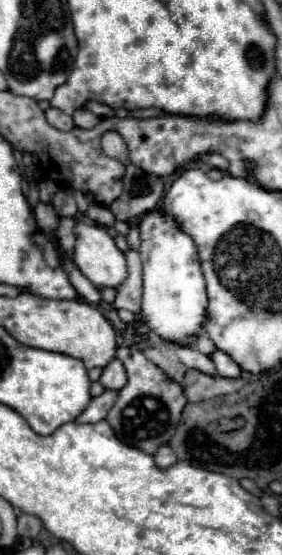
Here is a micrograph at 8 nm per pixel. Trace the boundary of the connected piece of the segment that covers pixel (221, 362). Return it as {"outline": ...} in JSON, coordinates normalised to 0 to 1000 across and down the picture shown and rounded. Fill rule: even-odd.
{"outline":[[[762,629],[741,643],[748,643],[748,650],[762,654],[777,676],[791,676],[791,679],[848,679],[848,676],[855,676],[855,661],[848,661],[798,632]]]}

